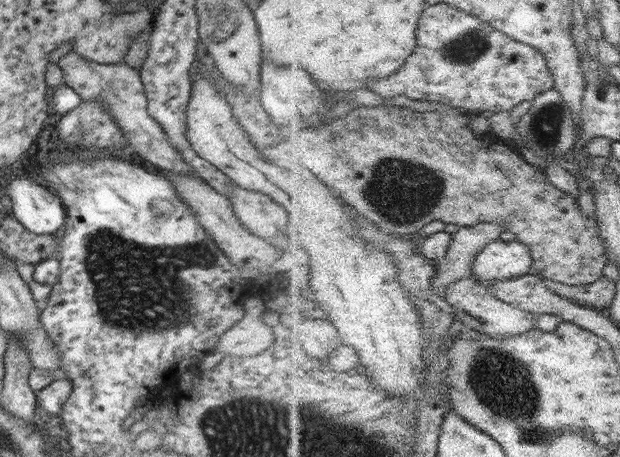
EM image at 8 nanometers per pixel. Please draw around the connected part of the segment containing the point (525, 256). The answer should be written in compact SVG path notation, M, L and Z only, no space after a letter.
M497 240L477 256L474 275L480 280L509 279L523 276L533 267L534 259L529 244Z

